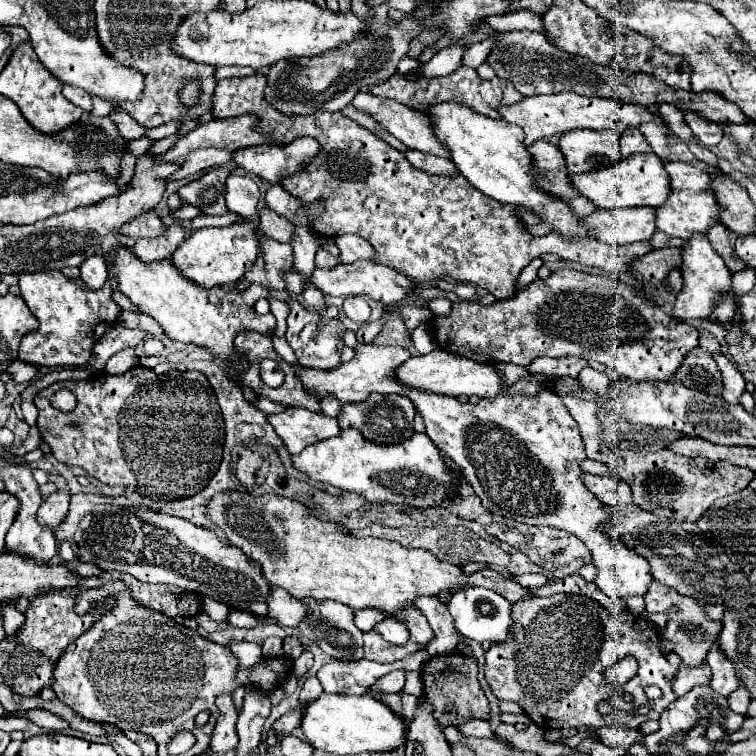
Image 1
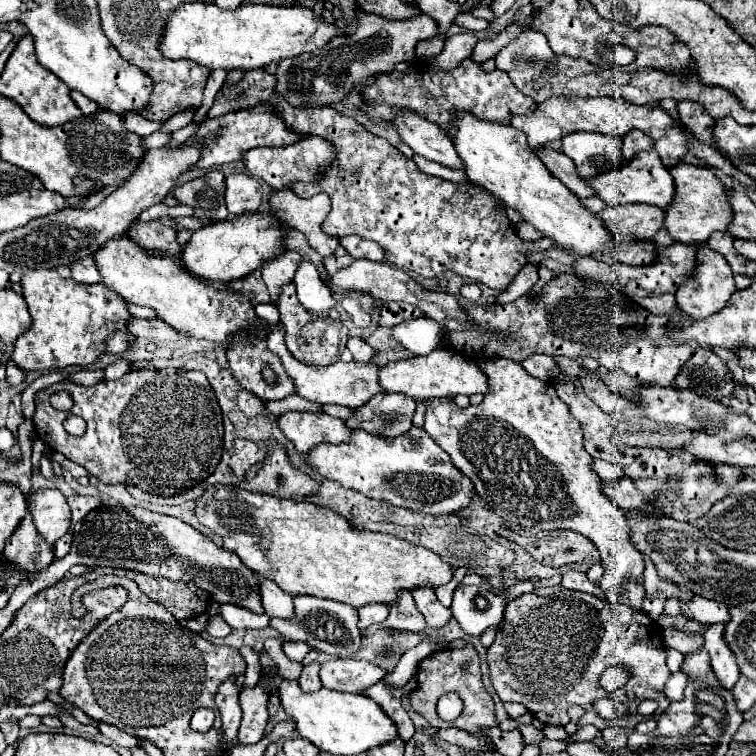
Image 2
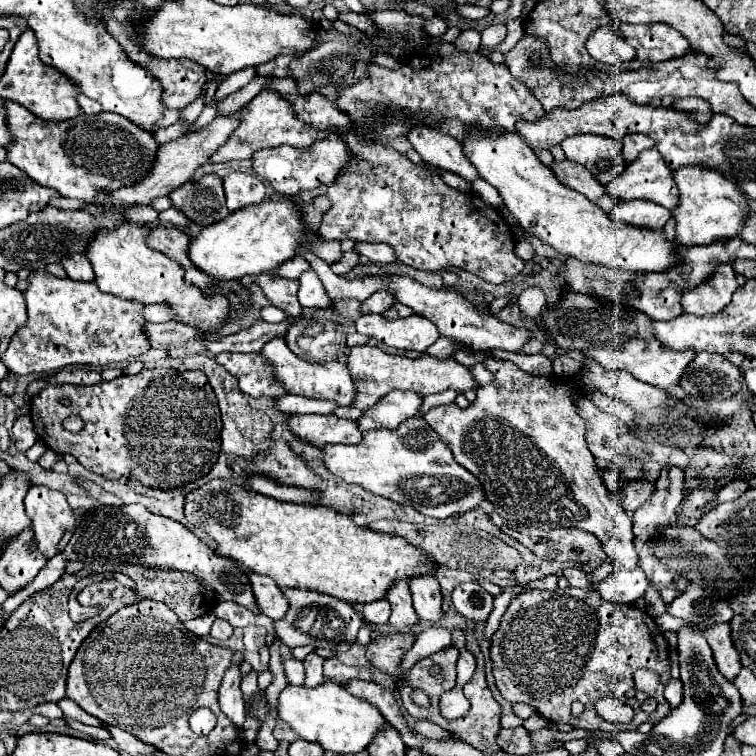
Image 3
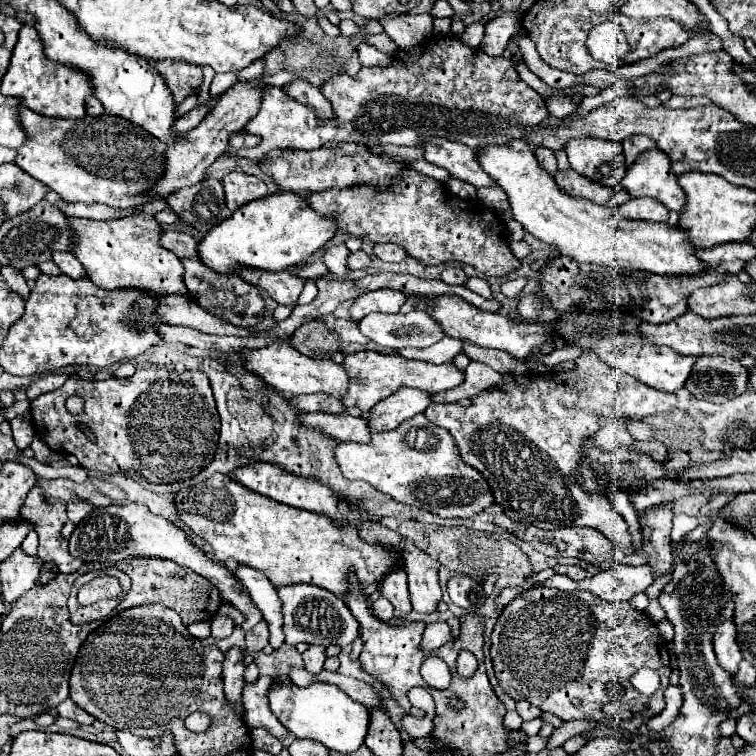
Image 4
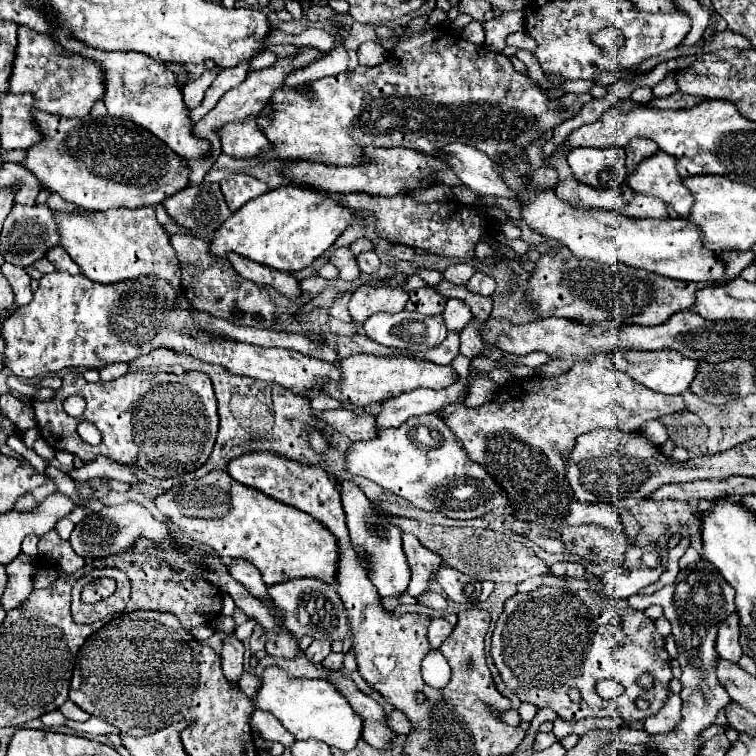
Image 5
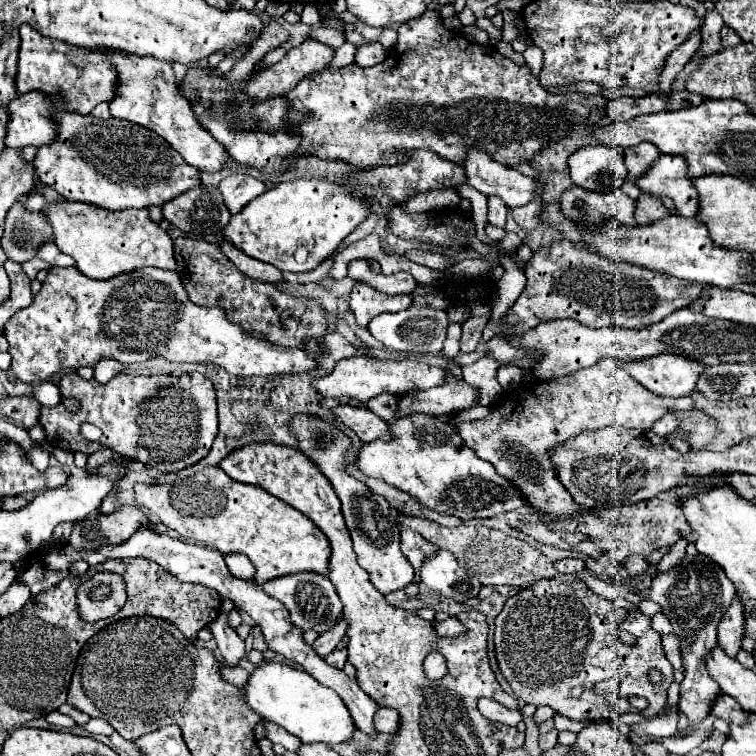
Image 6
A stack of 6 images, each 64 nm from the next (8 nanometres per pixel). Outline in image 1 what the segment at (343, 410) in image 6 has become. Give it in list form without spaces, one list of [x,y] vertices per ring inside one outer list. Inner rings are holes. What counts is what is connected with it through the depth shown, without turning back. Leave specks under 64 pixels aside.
[[[288,408],[280,414],[268,416],[268,420],[290,454],[300,454],[306,446],[340,436],[342,432],[338,418],[330,418],[322,412],[308,412],[306,408]]]

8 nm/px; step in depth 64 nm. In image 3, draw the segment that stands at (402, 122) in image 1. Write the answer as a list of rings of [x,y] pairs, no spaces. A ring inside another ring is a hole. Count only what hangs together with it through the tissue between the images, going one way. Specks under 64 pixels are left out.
[[[416,126],[410,130],[408,140],[424,162],[454,172],[468,182],[480,180],[480,176],[476,176],[476,168],[472,168],[470,160],[464,156],[462,144],[452,136],[442,134],[438,130],[430,130],[426,126]]]

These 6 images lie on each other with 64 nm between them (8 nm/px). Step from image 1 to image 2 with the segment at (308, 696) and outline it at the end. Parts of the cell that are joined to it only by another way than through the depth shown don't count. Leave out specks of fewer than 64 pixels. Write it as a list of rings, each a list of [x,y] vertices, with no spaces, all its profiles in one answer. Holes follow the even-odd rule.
[[[310,662],[308,666],[304,666],[302,676],[300,676],[300,680],[298,680],[298,684],[300,684],[300,688],[302,688],[304,692],[314,692],[316,688],[322,688],[318,672],[320,672],[320,664],[318,664],[318,662]]]

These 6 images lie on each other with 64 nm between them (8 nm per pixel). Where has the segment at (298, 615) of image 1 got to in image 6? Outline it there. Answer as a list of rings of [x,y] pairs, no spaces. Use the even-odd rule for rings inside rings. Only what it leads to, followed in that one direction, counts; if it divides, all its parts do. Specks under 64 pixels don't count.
[[[226,554],[224,560],[226,560],[228,570],[234,576],[246,578],[246,580],[252,580],[254,578],[254,566],[252,566],[252,562],[244,554]]]

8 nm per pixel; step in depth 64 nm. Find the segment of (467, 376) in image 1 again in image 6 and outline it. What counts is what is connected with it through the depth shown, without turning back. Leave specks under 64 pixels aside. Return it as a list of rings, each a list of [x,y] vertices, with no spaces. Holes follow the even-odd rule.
[[[364,354],[352,356],[352,358],[344,358],[340,362],[336,362],[334,370],[326,376],[320,378],[312,378],[310,384],[312,388],[316,388],[316,392],[320,392],[320,396],[324,398],[356,398],[360,402],[378,396],[378,394],[402,394],[416,388],[428,390],[436,384],[444,382],[444,370],[424,364],[424,362],[412,362],[412,360],[378,360],[378,358],[370,358]]]

